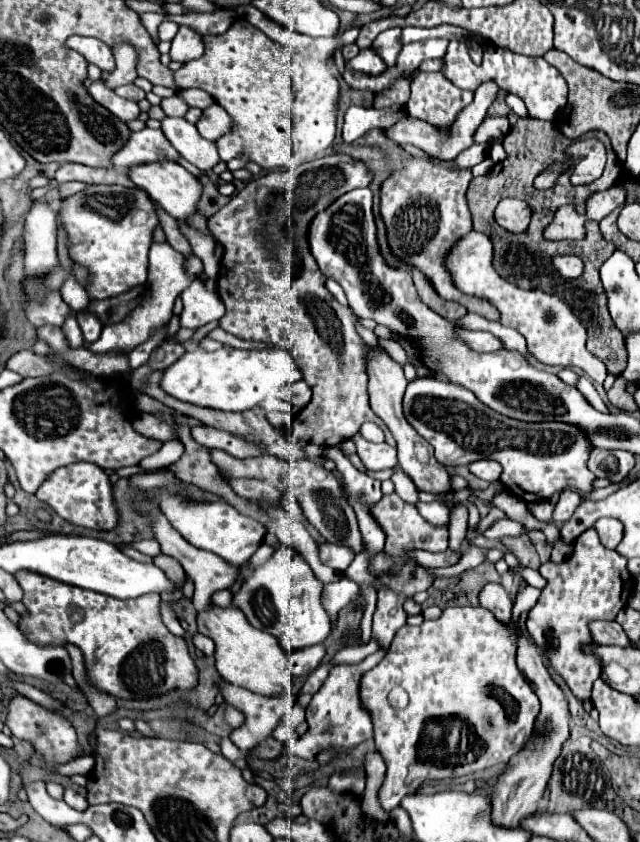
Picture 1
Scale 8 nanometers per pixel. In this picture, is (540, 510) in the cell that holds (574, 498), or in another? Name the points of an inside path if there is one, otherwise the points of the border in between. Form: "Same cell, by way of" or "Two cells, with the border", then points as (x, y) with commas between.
Two cells, with the border (551, 519), (552, 513), (554, 512), (554, 507), (556, 506), (556, 503), (559, 499), (559, 494)

